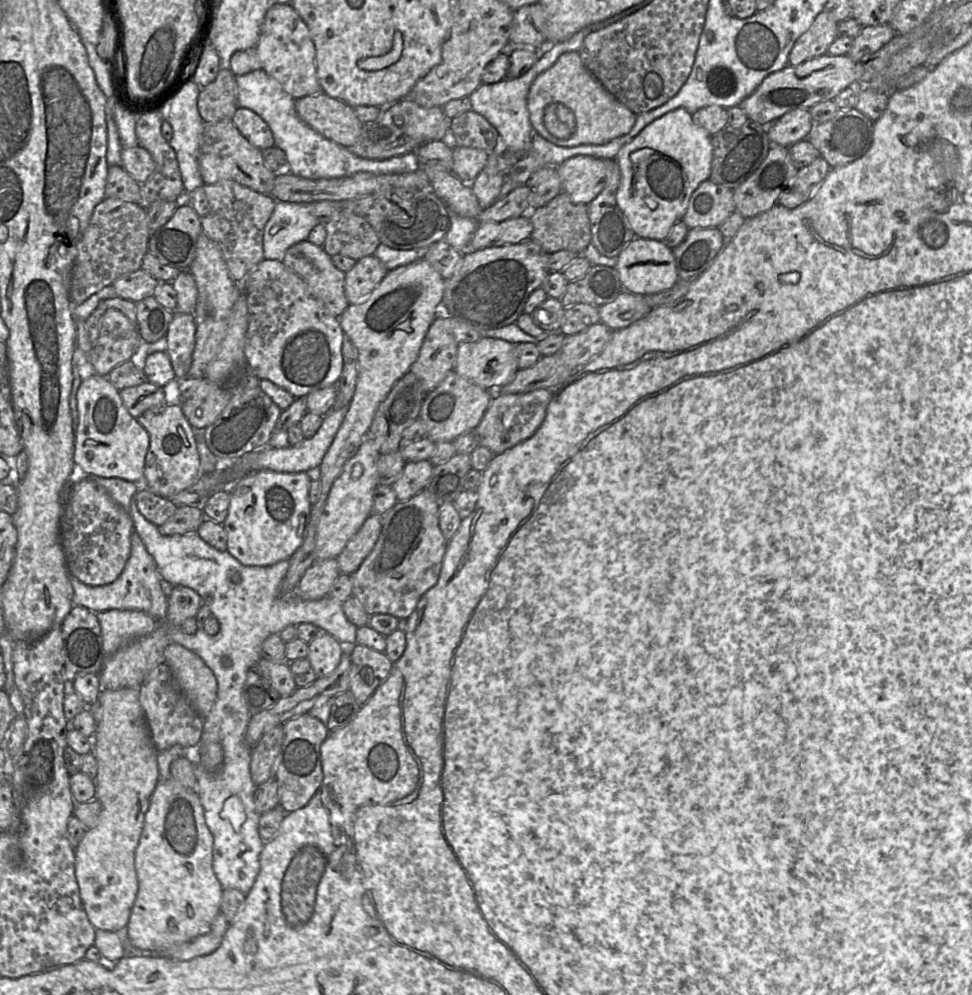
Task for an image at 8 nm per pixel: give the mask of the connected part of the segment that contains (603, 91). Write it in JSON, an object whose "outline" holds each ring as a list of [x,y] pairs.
{"outline":[[[578,52],[563,53],[551,68],[537,76],[527,105],[533,130],[561,147],[606,144],[628,134],[637,119],[587,69]]]}

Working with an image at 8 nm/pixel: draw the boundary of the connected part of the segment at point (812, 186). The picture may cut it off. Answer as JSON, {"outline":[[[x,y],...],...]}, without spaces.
{"outline":[[[823,157],[800,168],[797,175],[781,193],[777,203],[788,209],[795,209],[807,202],[820,187],[831,167]]]}

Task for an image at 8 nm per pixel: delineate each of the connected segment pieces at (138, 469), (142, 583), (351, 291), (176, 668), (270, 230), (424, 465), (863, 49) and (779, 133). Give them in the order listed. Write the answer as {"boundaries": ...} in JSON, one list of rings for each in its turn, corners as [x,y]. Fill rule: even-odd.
{"boundaries":[[[[94,374],[83,380],[77,392],[78,425],[75,437],[74,462],[77,468],[88,477],[120,478],[133,482],[140,489],[145,487],[144,465],[149,448],[149,434],[140,423],[130,416],[125,408],[120,391],[107,379],[107,376]]],[[[135,531],[131,537],[130,557],[121,575],[114,582],[102,586],[90,586],[82,583],[69,572],[69,580],[74,591],[74,605],[83,606],[93,612],[108,610],[142,611],[154,618],[158,624],[168,626],[159,618],[159,604],[168,602],[168,598],[164,595],[160,586],[161,579],[153,558]]],[[[374,255],[357,260],[354,267],[345,273],[345,295],[349,304],[367,300],[388,272]]],[[[172,642],[165,648],[164,658],[179,689],[204,719],[217,698],[214,673],[196,653],[178,643]]],[[[276,201],[264,227],[264,258],[282,261],[286,251],[292,245],[307,240],[312,228],[319,223],[310,213],[308,203]]],[[[428,460],[406,462],[402,474],[391,485],[397,501],[406,501],[429,484],[433,465]]],[[[889,24],[863,27],[861,33],[854,38],[853,46],[847,55],[854,62],[860,62],[864,56],[876,53],[895,35],[895,30]]],[[[795,109],[766,127],[772,145],[790,147],[807,139],[815,123],[808,109]]]]}

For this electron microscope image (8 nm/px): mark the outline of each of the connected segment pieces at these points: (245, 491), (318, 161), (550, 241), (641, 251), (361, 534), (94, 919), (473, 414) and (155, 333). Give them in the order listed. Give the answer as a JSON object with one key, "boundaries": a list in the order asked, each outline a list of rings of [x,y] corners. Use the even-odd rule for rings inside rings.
{"boundaries":[[[[260,470],[239,479],[230,491],[228,514],[223,523],[227,551],[245,566],[266,567],[290,559],[306,536],[311,479],[318,479],[318,470],[298,473]]],[[[263,70],[235,76],[235,82],[238,107],[250,109],[267,123],[274,137],[274,146],[287,155],[288,167],[283,170],[288,170],[293,175],[308,179],[331,179],[351,176],[358,172],[403,174],[414,172],[421,167],[414,153],[387,159],[367,159],[325,138],[299,118],[295,110],[295,99]]],[[[561,192],[545,205],[529,211],[528,217],[533,225],[530,239],[547,254],[567,250],[581,255],[591,243],[587,205],[573,203],[565,193]]],[[[635,237],[617,256],[615,269],[623,289],[642,296],[668,290],[679,279],[674,253],[660,240]]],[[[371,514],[336,558],[341,574],[352,575],[371,553],[382,529],[381,517]]],[[[122,688],[101,690],[99,702],[103,709],[101,721],[93,737],[93,753],[97,761],[96,798],[102,805],[99,823],[86,830],[75,849],[75,876],[80,898],[87,917],[95,929],[122,931],[127,928],[132,907],[137,897],[139,882],[135,867],[135,852],[144,827],[145,814],[159,781],[158,752],[140,704],[140,690]]],[[[455,370],[450,371],[423,400],[419,419],[426,428],[426,437],[434,444],[453,442],[458,436],[474,430],[490,405],[493,392],[460,376]]],[[[154,296],[136,302],[137,327],[142,341],[154,343],[166,336],[173,312],[163,307]]]]}

